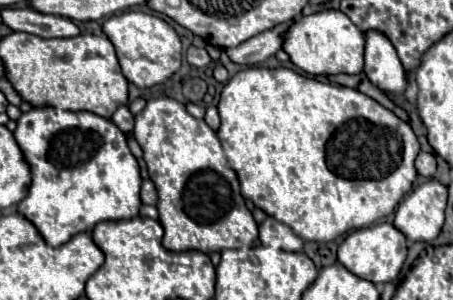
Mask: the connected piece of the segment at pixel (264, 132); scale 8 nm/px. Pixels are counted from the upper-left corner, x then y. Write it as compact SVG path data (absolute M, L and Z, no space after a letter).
M248 67L242 69L240 73L236 73L222 89L220 93L220 101L218 101L218 113L220 113L220 129L216 131L224 155L228 159L228 165L236 171L238 179L240 179L240 187L242 187L242 197L250 199L258 209L262 209L266 215L278 219L280 223L288 225L298 237L302 237L304 241L334 241L336 237L344 235L346 231L352 229L362 229L362 227L370 227L372 223L376 223L378 219L390 215L396 205L400 203L400 199L412 191L412 183L416 179L416 169L414 169L414 159L420 151L418 139L412 131L412 127L402 121L400 117L396 117L390 109L382 107L378 101L370 99L368 95L360 93L358 89L350 89L350 87L342 87L342 85L332 85L332 83L322 83L318 79L310 79L304 77L300 73L296 73L294 69L288 67L276 67L276 69L268 69L268 67Z

